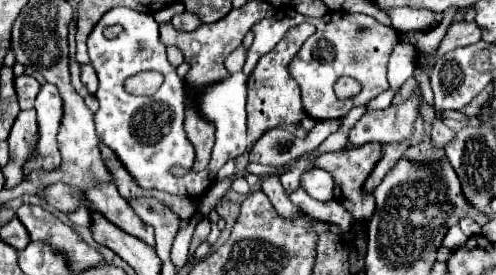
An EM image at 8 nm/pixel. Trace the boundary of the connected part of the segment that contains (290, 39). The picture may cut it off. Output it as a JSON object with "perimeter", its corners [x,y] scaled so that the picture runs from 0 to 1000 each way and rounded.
{"perimeter":[[[601,87],[577,116],[577,131],[560,153],[560,167],[540,189],[540,204],[528,204],[516,233],[512,262],[500,284],[500,524],[512,524],[536,473],[552,458],[581,458],[581,451],[605,451],[617,429],[617,407],[609,393],[605,364],[605,320],[589,291],[581,262],[581,233],[601,196],[609,160],[621,131],[633,124],[629,87]]]}

